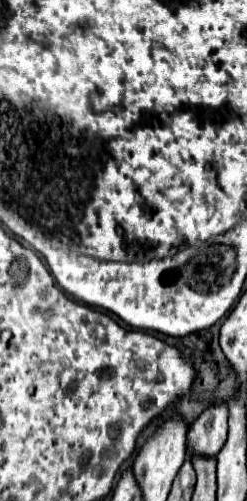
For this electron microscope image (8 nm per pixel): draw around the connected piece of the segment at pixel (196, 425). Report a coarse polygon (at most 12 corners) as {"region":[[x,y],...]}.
{"region":[[227,406],[207,408],[187,432],[187,456],[217,456],[227,440]]}

